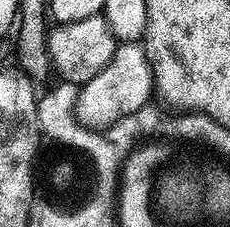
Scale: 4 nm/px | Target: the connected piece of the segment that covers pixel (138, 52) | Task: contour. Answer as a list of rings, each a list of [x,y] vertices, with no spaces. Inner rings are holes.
[[[120,42],[117,43],[116,52],[108,65],[79,89],[78,116],[89,126],[100,126],[96,124],[111,126],[122,117],[142,110],[153,99],[152,96],[154,96],[152,66],[143,43]]]

